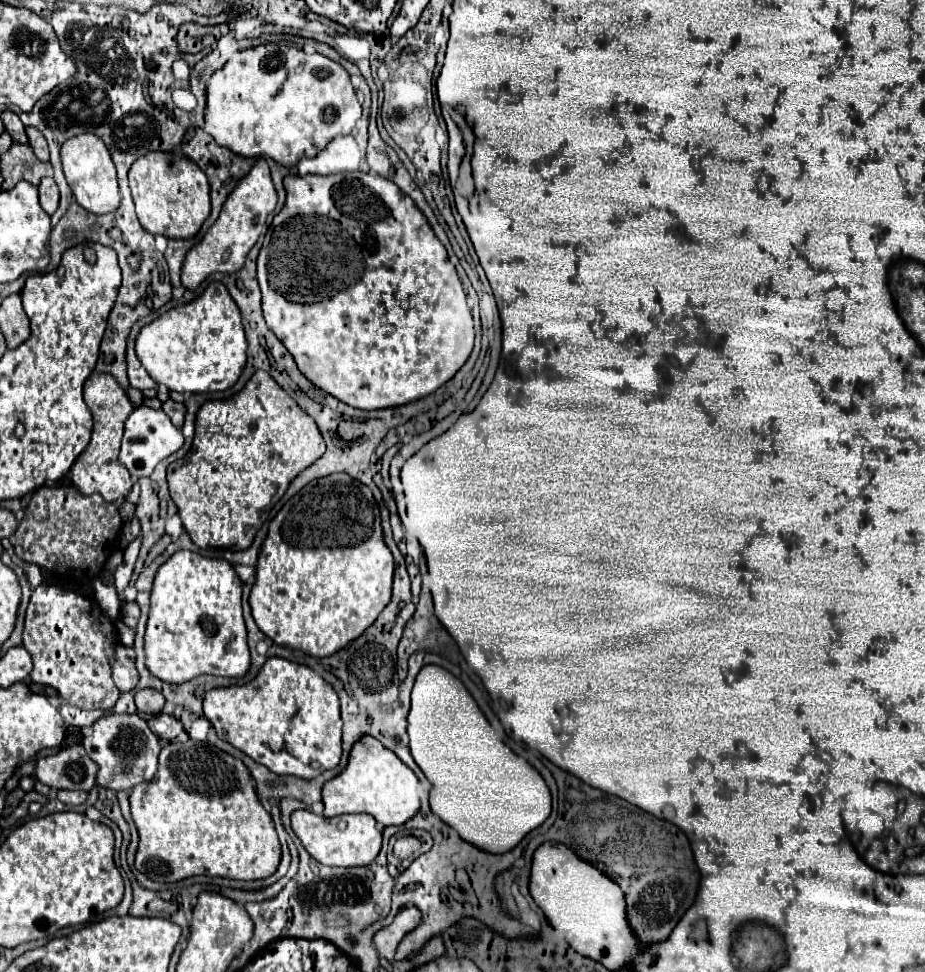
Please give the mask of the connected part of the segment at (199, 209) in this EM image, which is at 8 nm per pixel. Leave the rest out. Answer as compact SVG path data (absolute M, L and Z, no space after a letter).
M150 151L134 161L128 173L130 189L140 225L152 235L172 239L194 237L210 213L210 185L204 171L188 157L174 157L166 151Z

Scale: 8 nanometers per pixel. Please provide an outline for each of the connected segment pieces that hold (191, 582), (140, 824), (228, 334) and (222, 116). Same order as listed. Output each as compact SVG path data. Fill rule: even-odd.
M176 551L156 571L144 637L146 669L166 683L184 683L202 673L242 677L250 669L242 617L242 581L224 559Z
M192 739L180 743L180 741L172 741L170 745L166 745L162 751L160 751L160 761L158 761L158 771L154 775L152 781L146 781L146 783L138 783L132 791L130 791L130 811L132 811L132 819L136 823L136 829L138 829L138 837L140 837L140 843L138 843L138 851L136 851L136 861L134 861L134 867L148 875L152 881L158 881L158 883L174 883L174 881L182 881L186 877L192 877L192 875L220 875L220 877L230 877L230 879L264 879L264 877L270 877L278 863L280 863L280 841L278 841L278 835L274 831L274 823L272 823L272 817L270 813L264 809L264 805L260 803L260 799L256 797L256 789L250 781L250 773L248 769L244 767L244 763L240 759L234 759L232 755L228 753L222 753L222 769L220 769L220 749L218 747L212 747L208 743L196 743Z
M212 281L198 299L144 325L136 337L136 355L148 375L170 391L208 393L232 387L246 363L246 337L240 311L228 289Z
M276 43L258 45L234 55L222 69L210 75L206 97L204 129L218 145L242 157L270 157L284 167L294 167L302 157L318 155L318 151L338 135L350 135L362 111L344 67L320 53L306 55L298 47Z

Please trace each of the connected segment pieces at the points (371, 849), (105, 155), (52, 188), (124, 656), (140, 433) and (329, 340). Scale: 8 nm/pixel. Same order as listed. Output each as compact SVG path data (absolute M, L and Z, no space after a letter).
M298 809L292 813L292 831L304 845L304 849L322 865L336 867L356 867L368 865L382 847L382 831L372 815L342 815L326 819L324 815L316 815L306 809Z
M82 133L82 135L76 135L72 139L66 139L62 149L60 149L60 159L62 159L62 165L64 165L66 181L72 189L72 193L74 193L76 201L84 209L88 209L90 213L96 213L96 215L116 211L116 207L120 203L116 169L114 169L110 151L106 149L106 145L102 143L100 137L96 137L94 133Z
M42 179L42 183L38 185L40 189L40 205L42 209L52 215L58 207L58 187L54 183L54 179Z
M122 643L116 645L114 661L112 661L112 679L120 693L130 693L138 685L138 671L134 667L134 649Z
M140 405L132 411L132 415L126 419L126 427L124 427L124 437L122 437L122 451L118 461L130 471L130 475L134 477L150 477L154 467L166 459L168 455L172 455L174 451L178 451L184 443L182 431L176 429L168 415L162 409L150 409L146 405Z
M336 173L328 177L304 175L304 177L286 177L286 203L282 211L274 217L268 233L264 235L264 243L258 255L258 283L262 289L262 311L268 329L284 343L288 353L294 357L302 375L318 389L330 393L338 401L356 407L356 409L386 409L398 407L416 399L422 399L442 387L446 381L454 377L454 373L466 363L468 355L474 347L474 323L472 313L466 305L466 295L462 283L456 275L452 263L448 263L448 253L444 245L434 235L426 217L414 201L398 189L398 185L390 183L382 177L372 177L368 173Z

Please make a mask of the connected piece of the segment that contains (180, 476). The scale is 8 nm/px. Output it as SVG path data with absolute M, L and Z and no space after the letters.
M256 371L244 389L226 401L206 401L196 415L196 433L186 457L170 463L168 485L172 501L190 539L202 547L246 549L268 519L272 505L286 493L290 481L322 457L326 445L314 423L296 401L266 373Z

